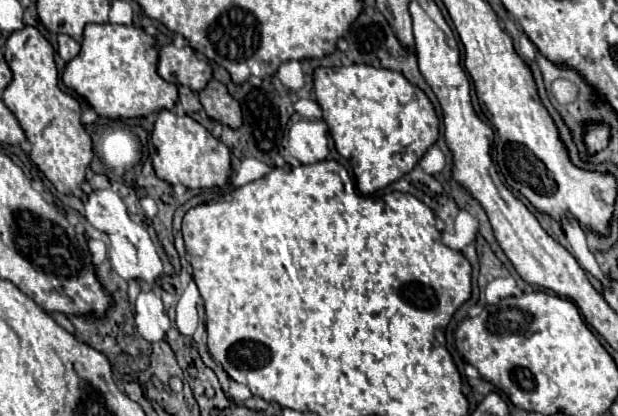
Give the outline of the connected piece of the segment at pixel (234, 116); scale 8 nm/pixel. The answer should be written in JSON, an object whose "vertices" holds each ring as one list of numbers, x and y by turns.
{"vertices":[[211,80,203,92,199,92,199,100,203,104,203,110,211,120,219,120,221,124,227,124,231,128,241,126,241,108,235,98,227,92,225,84]]}

